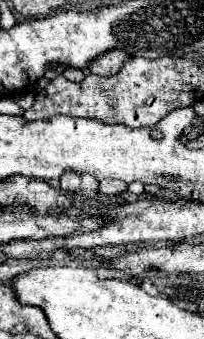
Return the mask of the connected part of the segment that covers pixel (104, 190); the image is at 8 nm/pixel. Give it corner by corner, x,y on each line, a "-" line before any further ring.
101,180
99,182
99,192
101,194
113,194
113,196
117,196
117,194
125,192
125,188
127,188
127,184
119,182
119,180

